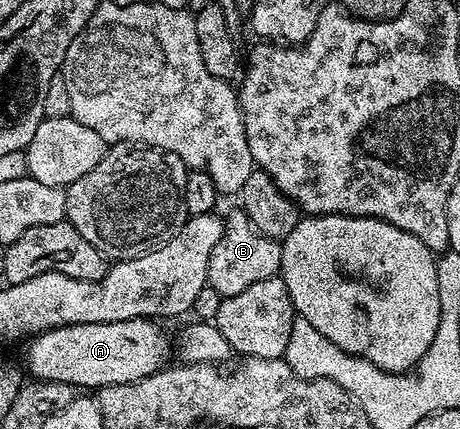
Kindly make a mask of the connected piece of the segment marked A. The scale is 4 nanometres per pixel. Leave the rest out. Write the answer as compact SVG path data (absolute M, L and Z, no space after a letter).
M142 317L114 323L76 323L45 331L28 344L29 371L33 374L30 376L34 380L72 383L77 389L100 389L113 383L134 383L146 379L166 366L165 358L169 355L169 343L157 323L160 322Z

